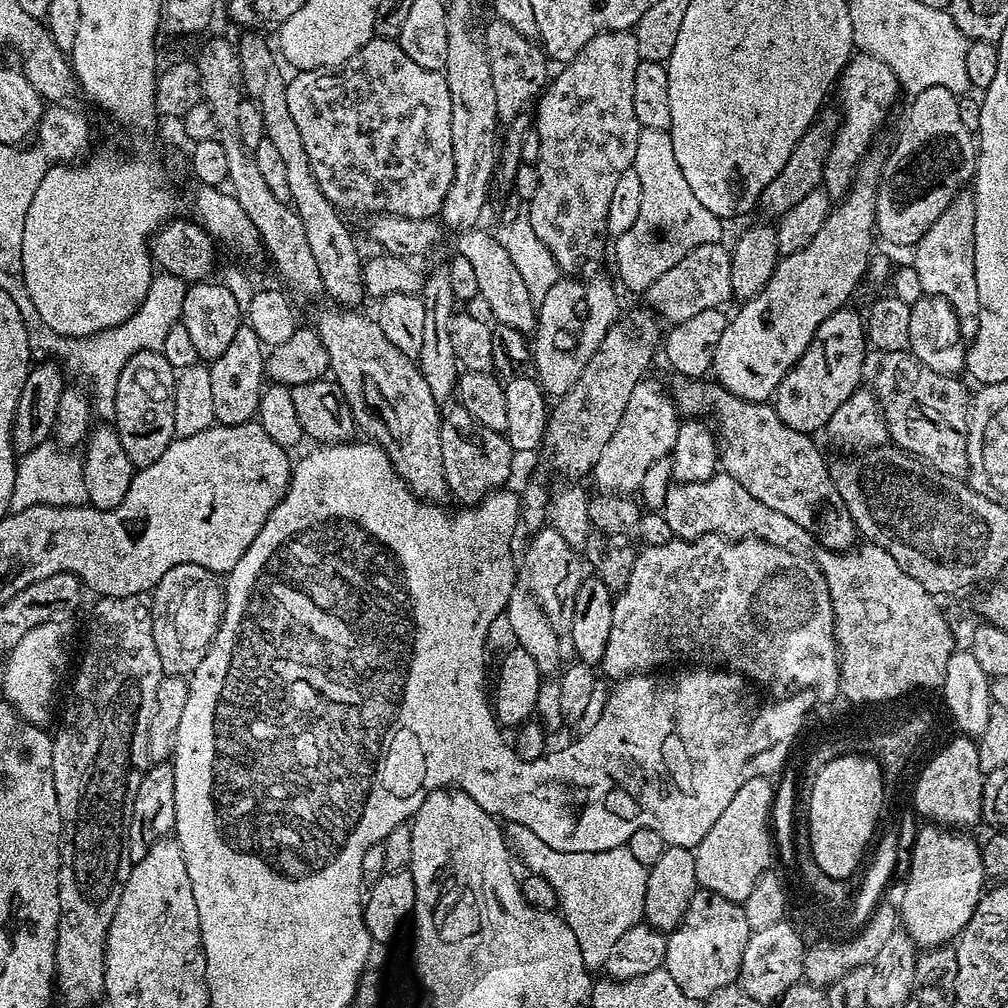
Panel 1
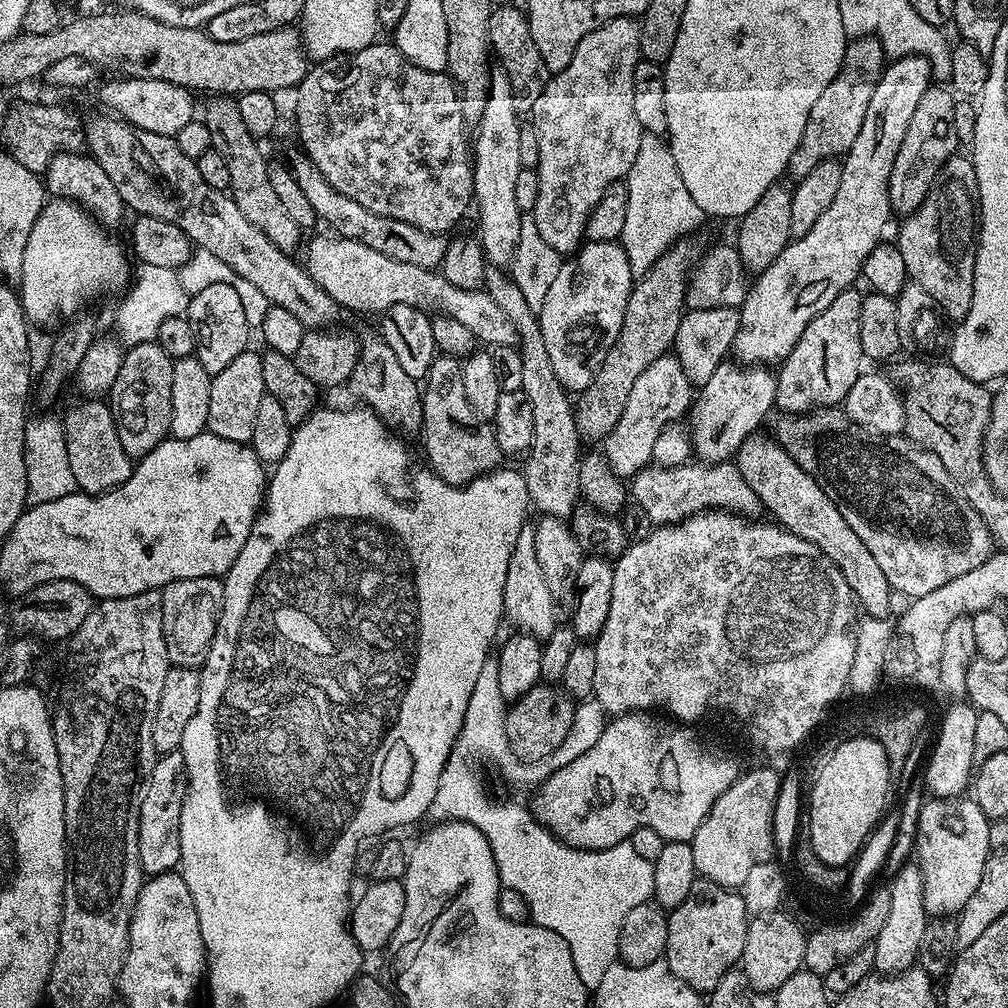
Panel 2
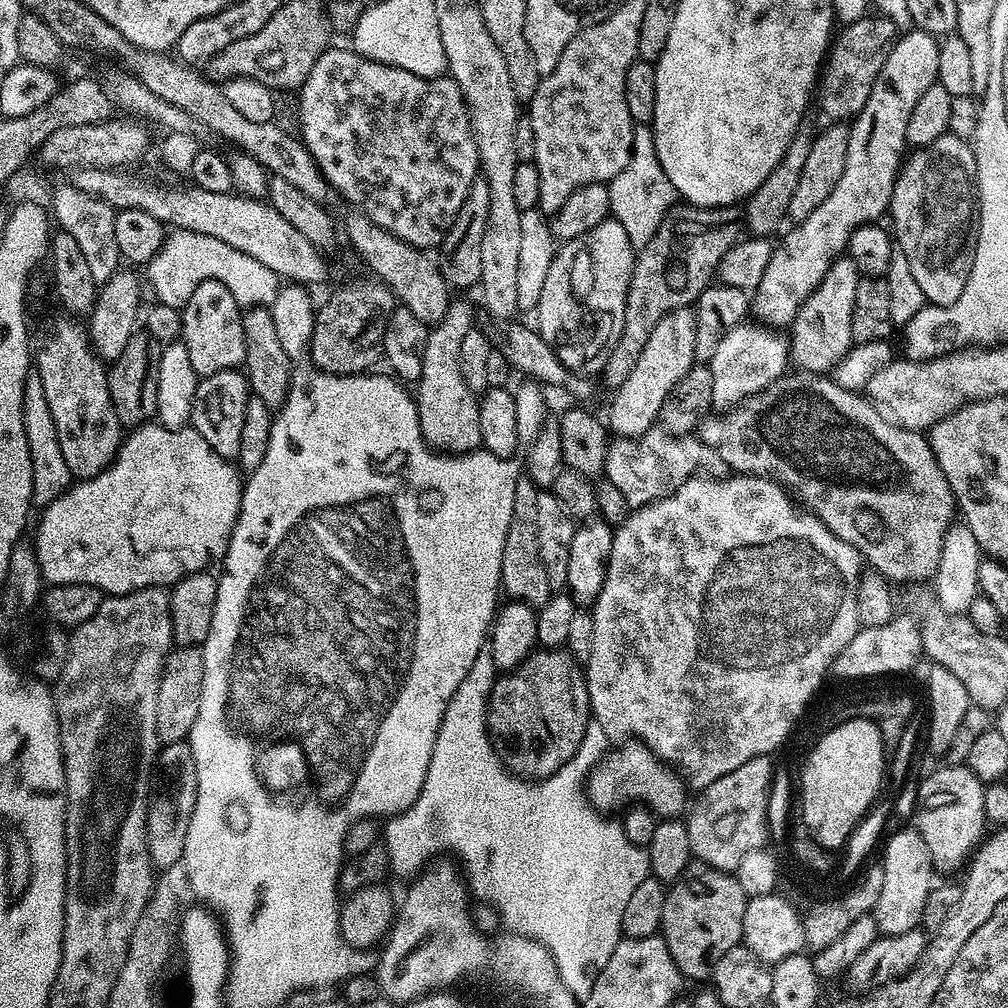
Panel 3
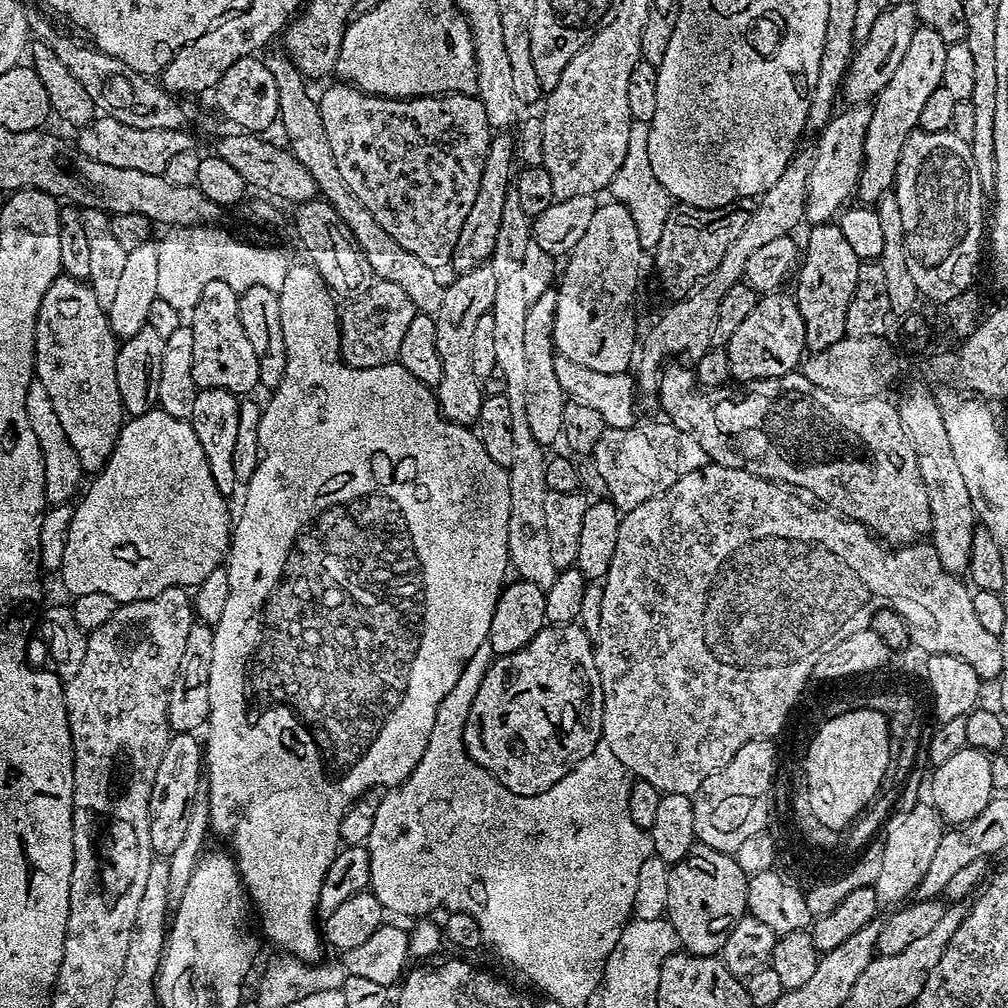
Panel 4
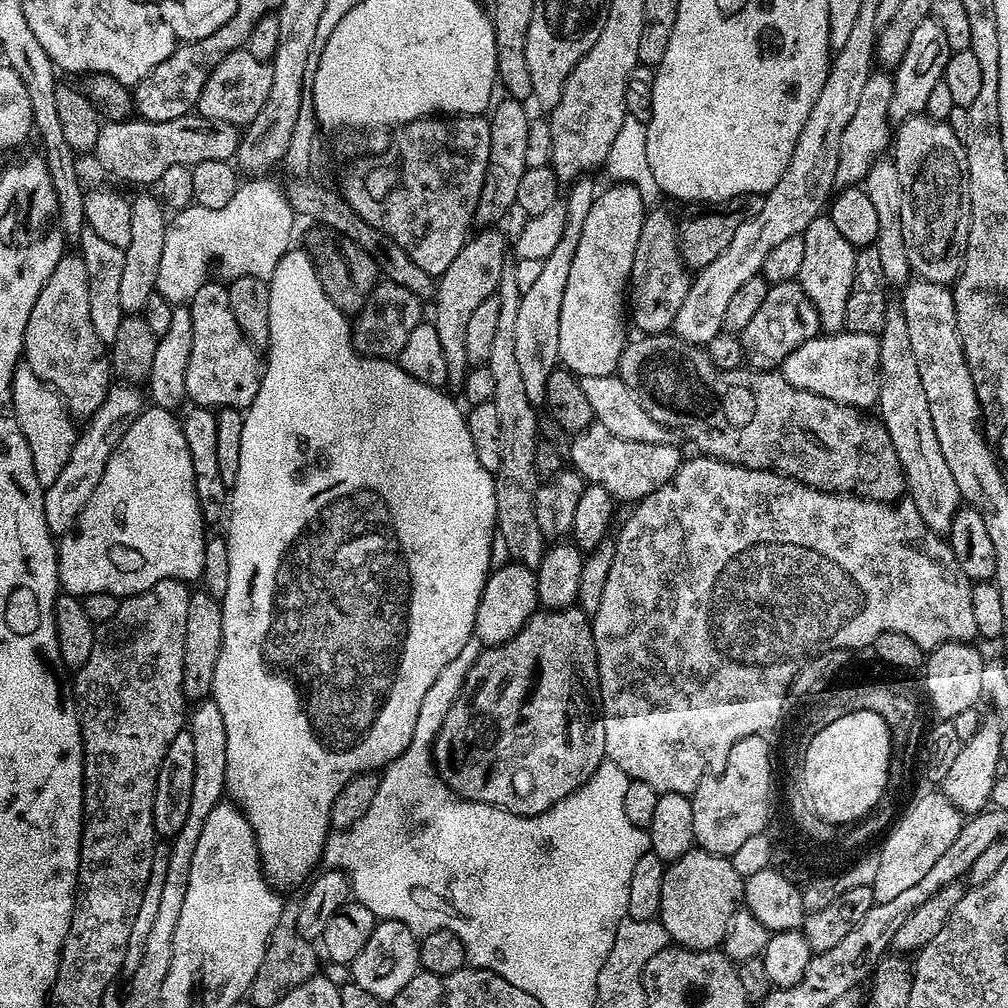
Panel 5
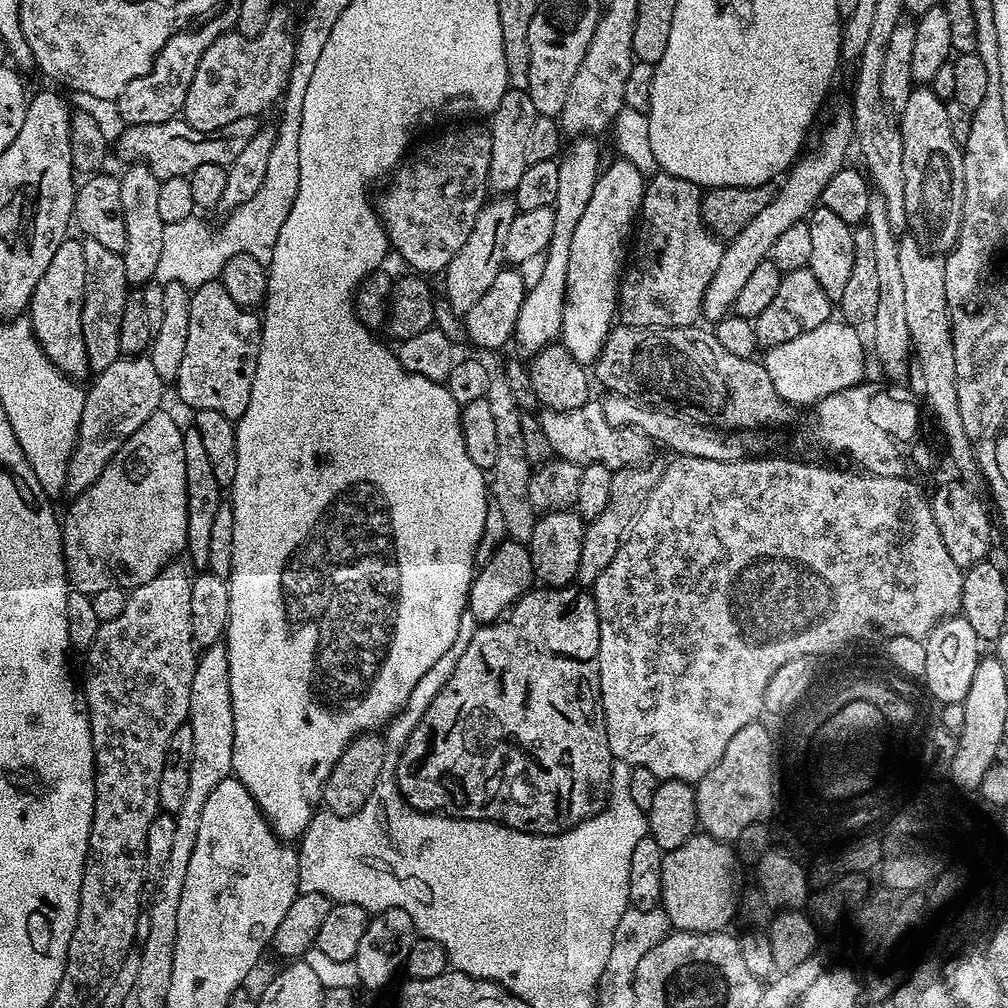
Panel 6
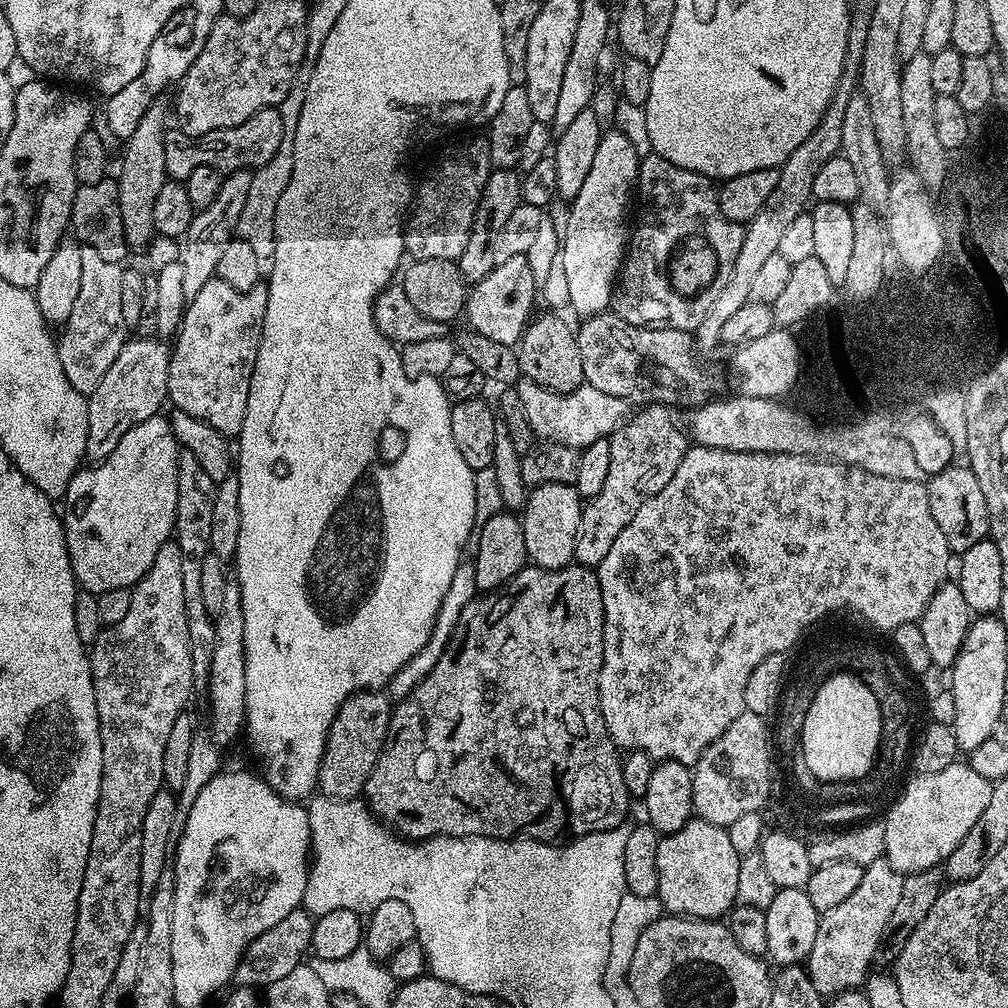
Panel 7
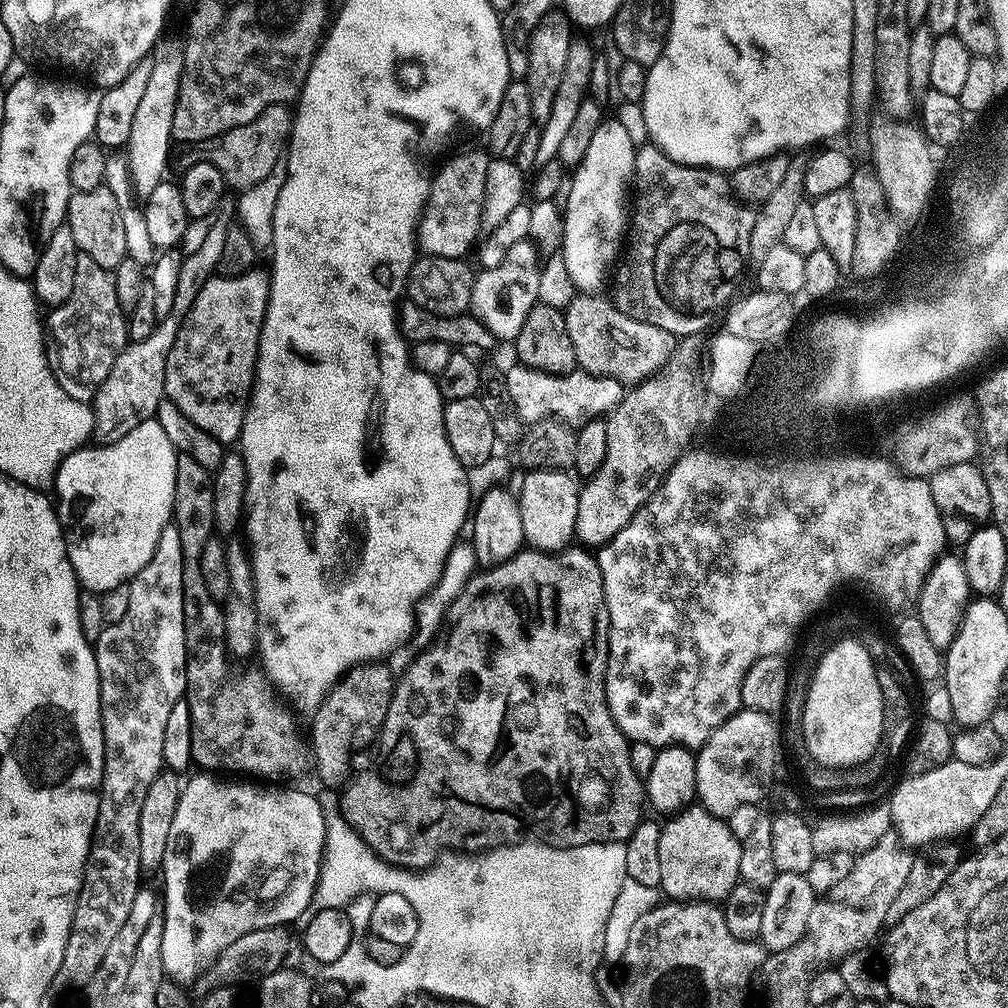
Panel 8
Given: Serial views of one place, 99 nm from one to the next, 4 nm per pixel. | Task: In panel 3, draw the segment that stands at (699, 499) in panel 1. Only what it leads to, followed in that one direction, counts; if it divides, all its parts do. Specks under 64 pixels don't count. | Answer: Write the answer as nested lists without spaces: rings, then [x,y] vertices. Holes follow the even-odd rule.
[[[654,426],[645,436],[636,438],[616,438],[609,443],[606,454],[606,466],[604,473],[607,483],[618,486],[619,492],[625,496],[630,506],[643,506],[652,504],[655,500],[661,500],[667,496],[670,490],[675,490],[697,473],[713,478],[724,478],[729,475],[730,470],[722,458],[710,446],[706,446],[698,438],[670,438],[669,433],[663,427]]]

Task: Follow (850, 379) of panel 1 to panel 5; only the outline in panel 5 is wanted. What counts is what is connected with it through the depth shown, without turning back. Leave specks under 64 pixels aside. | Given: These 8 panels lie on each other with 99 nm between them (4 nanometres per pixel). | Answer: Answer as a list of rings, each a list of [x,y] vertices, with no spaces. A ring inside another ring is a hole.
[[[821,214],[806,226],[803,232],[804,256],[798,282],[814,310],[818,310],[818,322],[825,333],[845,331],[846,301],[850,299],[850,286],[854,286],[857,249],[842,236],[828,214]]]

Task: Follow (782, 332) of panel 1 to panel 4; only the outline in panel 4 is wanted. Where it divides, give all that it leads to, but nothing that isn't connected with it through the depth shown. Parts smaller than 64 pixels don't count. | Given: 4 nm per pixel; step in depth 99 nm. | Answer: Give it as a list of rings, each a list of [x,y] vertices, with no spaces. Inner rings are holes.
[[[923,26],[917,27],[898,70],[894,71],[890,82],[875,96],[871,105],[870,124],[866,126],[864,165],[858,185],[858,196],[864,199],[861,201],[865,205],[875,205],[895,185],[902,146],[906,146],[908,135],[917,131],[918,114],[922,114],[926,98],[930,98],[930,94],[934,94],[934,90],[942,85],[942,69],[946,67],[948,46],[946,42],[942,42],[942,37],[936,31]]]

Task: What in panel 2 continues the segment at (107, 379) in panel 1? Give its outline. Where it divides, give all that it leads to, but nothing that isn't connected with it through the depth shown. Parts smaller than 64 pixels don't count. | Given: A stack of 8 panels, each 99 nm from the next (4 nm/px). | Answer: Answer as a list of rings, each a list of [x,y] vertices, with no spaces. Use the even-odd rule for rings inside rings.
[[[138,262],[133,269],[132,280],[133,282],[123,293],[123,296],[125,296],[116,310],[114,329],[112,329],[117,339],[128,348],[134,345],[140,345],[142,341],[156,340],[160,324],[162,324],[166,318],[185,315],[188,311],[188,301],[190,299],[190,294],[181,284],[179,273],[170,267]]]

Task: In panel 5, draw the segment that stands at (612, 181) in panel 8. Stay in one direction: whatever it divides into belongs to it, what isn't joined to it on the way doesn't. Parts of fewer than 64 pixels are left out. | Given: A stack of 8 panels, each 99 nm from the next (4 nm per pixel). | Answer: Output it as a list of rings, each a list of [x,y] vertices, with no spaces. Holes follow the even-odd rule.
[[[619,182],[611,185],[599,193],[590,206],[590,214],[586,214],[586,222],[582,222],[582,238],[578,238],[578,250],[574,254],[574,263],[570,266],[570,279],[566,282],[566,294],[562,294],[562,318],[558,318],[558,350],[560,351],[559,363],[567,368],[569,372],[577,377],[582,376],[611,376],[619,369],[620,359],[624,353],[626,337],[624,337],[624,320],[626,324],[626,293],[630,288],[632,279],[632,267],[634,266],[634,250],[638,250],[638,234],[642,234],[642,222],[646,215],[646,202],[642,194],[638,192],[633,184],[622,184]]]

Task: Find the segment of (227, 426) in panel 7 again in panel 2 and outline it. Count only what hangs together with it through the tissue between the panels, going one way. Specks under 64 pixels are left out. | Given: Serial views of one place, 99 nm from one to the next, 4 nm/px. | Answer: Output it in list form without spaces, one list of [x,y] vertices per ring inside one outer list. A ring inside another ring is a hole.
[[[214,282],[206,286],[206,290],[191,293],[186,317],[193,328],[195,358],[206,366],[211,377],[216,376],[218,370],[226,370],[226,366],[249,347],[250,317],[242,310],[242,298],[238,298],[234,286],[226,286],[226,282]]]

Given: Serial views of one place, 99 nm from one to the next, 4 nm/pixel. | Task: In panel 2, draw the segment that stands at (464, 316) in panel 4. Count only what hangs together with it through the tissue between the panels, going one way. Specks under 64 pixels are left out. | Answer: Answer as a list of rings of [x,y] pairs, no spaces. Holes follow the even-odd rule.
[[[438,354],[432,360],[422,384],[422,424],[419,435],[424,436],[426,463],[433,472],[451,484],[468,484],[502,464],[498,438],[491,423],[466,399],[462,390],[461,361],[455,356]]]

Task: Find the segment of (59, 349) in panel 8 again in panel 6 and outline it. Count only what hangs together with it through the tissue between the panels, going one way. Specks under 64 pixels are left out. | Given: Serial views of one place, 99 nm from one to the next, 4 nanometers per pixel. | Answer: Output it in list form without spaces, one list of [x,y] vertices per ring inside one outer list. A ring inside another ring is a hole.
[[[89,239],[83,241],[83,246],[86,257],[86,286],[82,302],[82,342],[86,342],[88,367],[97,374],[122,356],[118,338],[122,334],[122,314],[126,310],[130,285],[121,253],[106,250],[106,246]]]

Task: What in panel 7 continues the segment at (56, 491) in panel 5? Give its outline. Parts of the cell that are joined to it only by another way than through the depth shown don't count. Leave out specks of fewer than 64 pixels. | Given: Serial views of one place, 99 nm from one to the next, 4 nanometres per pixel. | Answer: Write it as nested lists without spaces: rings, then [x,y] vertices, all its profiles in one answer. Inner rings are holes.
[[[135,337],[136,340],[129,339],[118,352],[118,357],[110,369],[106,370],[105,377],[92,393],[87,397],[87,436],[85,457],[91,463],[100,463],[108,457],[117,446],[118,442],[128,429],[134,425],[140,425],[146,418],[157,415],[160,406],[167,401],[169,382],[169,358],[171,351],[169,345],[156,339],[155,337]]]

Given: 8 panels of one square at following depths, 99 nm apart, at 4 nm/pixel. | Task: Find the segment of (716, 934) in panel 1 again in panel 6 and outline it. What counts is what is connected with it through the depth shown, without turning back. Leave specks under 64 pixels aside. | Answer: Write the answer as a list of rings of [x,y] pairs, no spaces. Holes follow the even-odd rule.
[[[707,834],[694,835],[682,842],[678,850],[664,853],[660,904],[673,929],[681,932],[719,932],[729,927],[732,915],[738,912],[736,860],[737,853],[725,841],[715,840]]]

